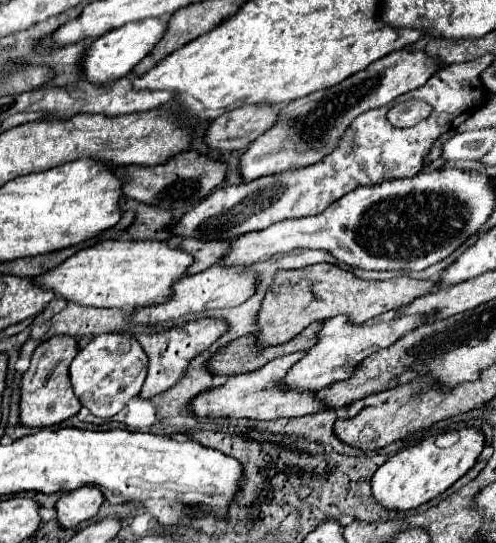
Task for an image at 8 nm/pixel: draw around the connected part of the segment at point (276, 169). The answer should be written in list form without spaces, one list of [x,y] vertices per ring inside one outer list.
[[[401,49],[381,57],[379,61],[373,61],[363,71],[341,81],[341,85],[333,85],[325,91],[317,91],[283,105],[277,111],[275,125],[267,129],[263,135],[259,135],[241,155],[239,159],[241,179],[249,183],[265,175],[309,167],[325,159],[329,153],[333,153],[333,149],[337,149],[341,137],[345,135],[347,127],[357,115],[371,109],[379,109],[381,105],[389,105],[399,95],[425,85],[427,79],[437,69],[439,69],[437,61],[429,61],[429,57],[425,57],[423,51]]]

